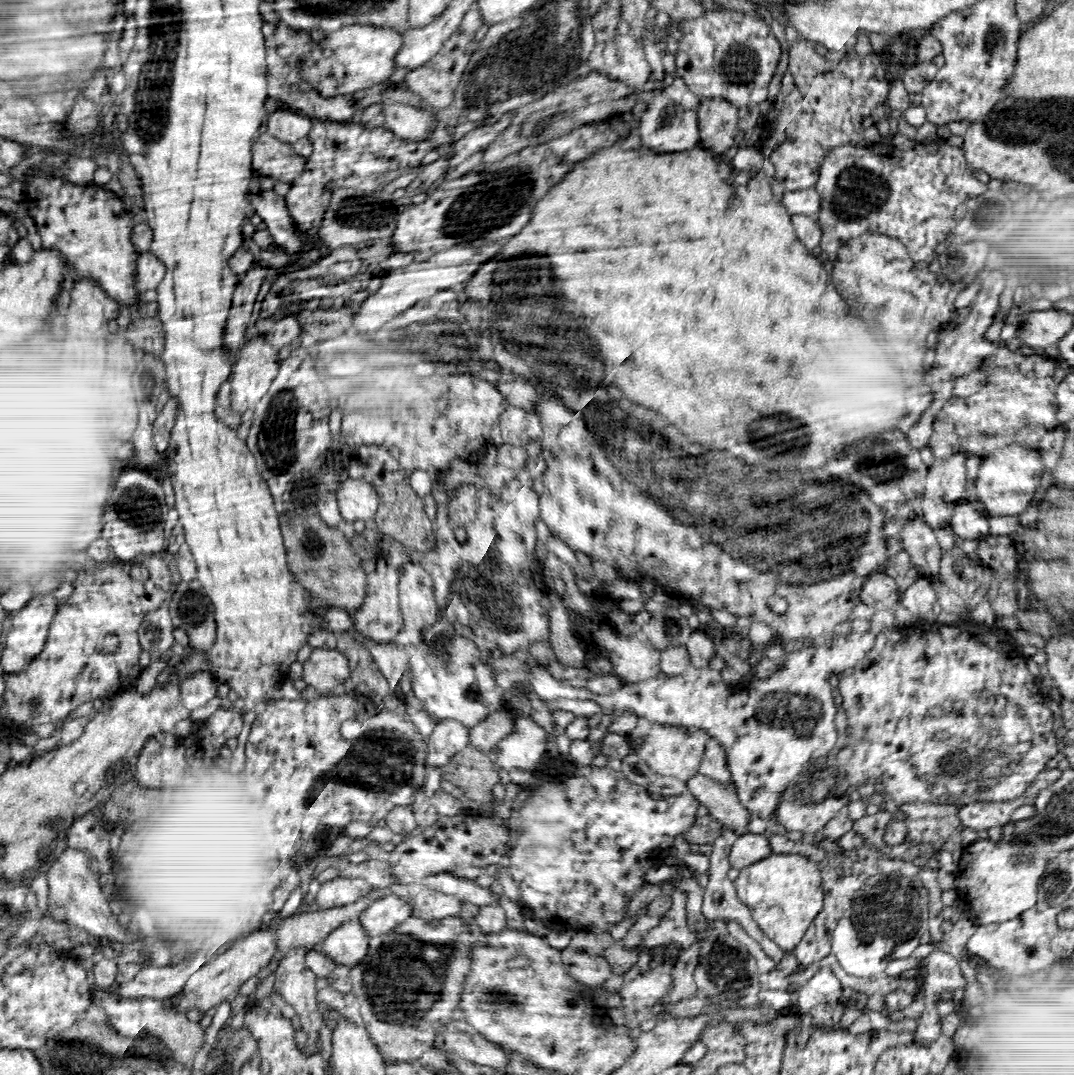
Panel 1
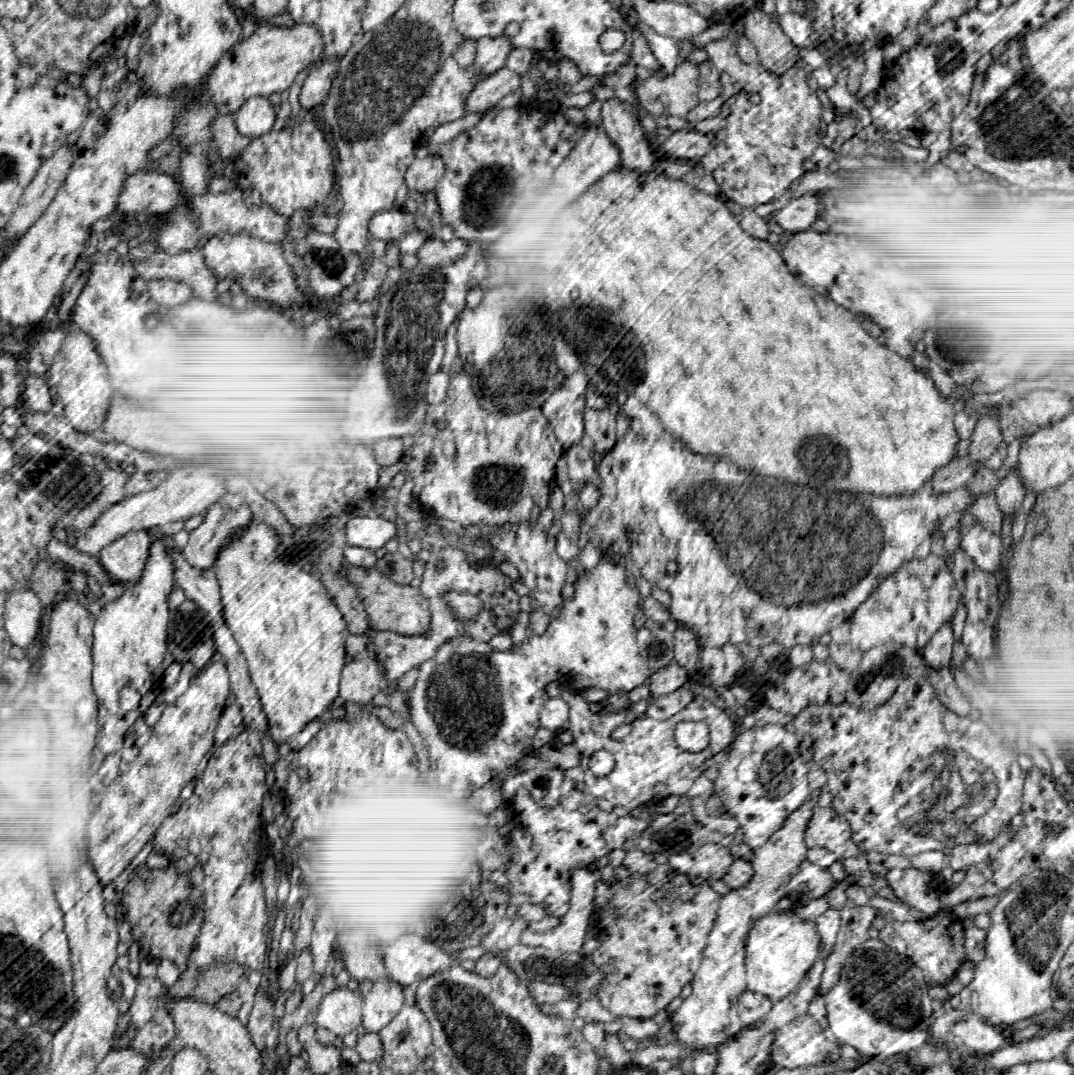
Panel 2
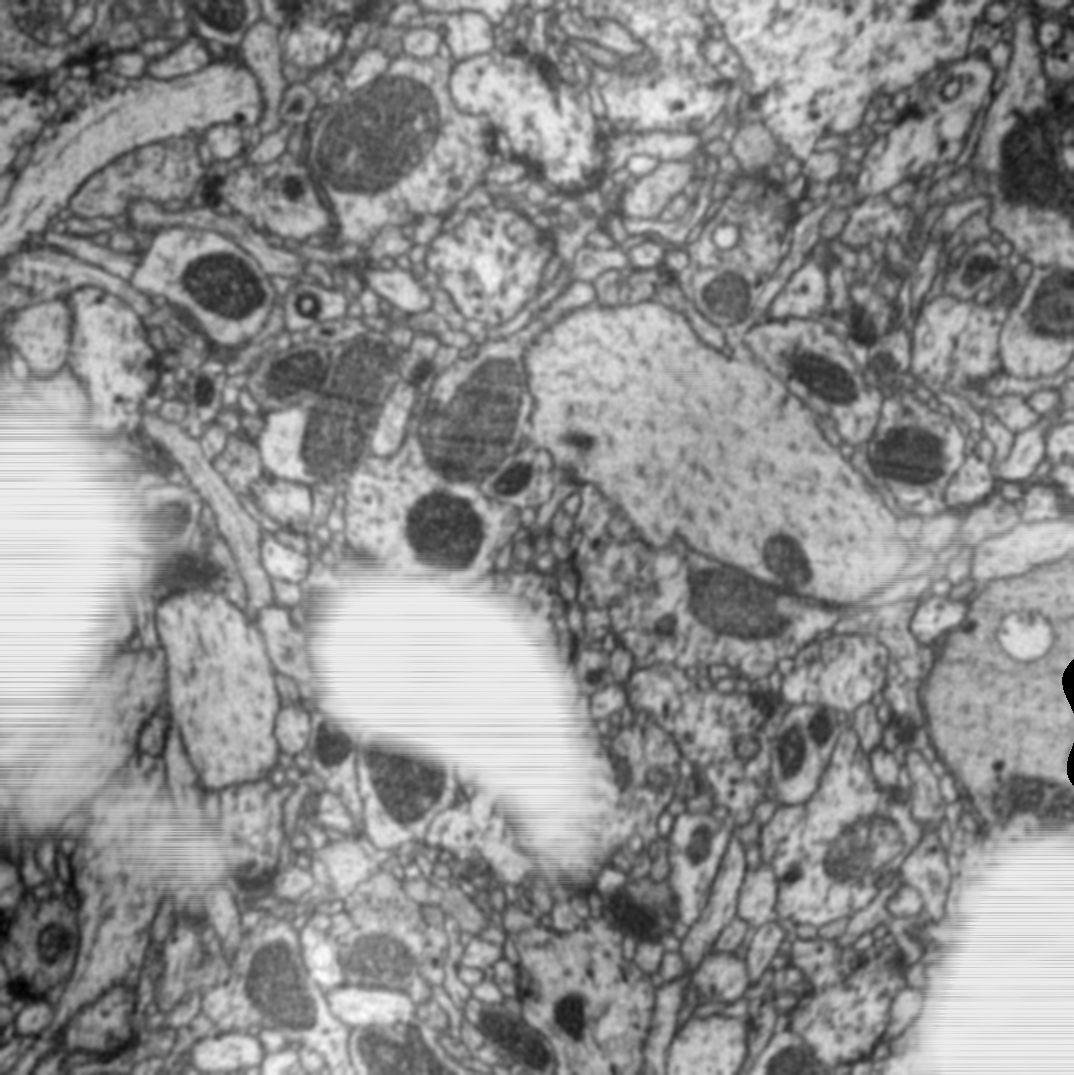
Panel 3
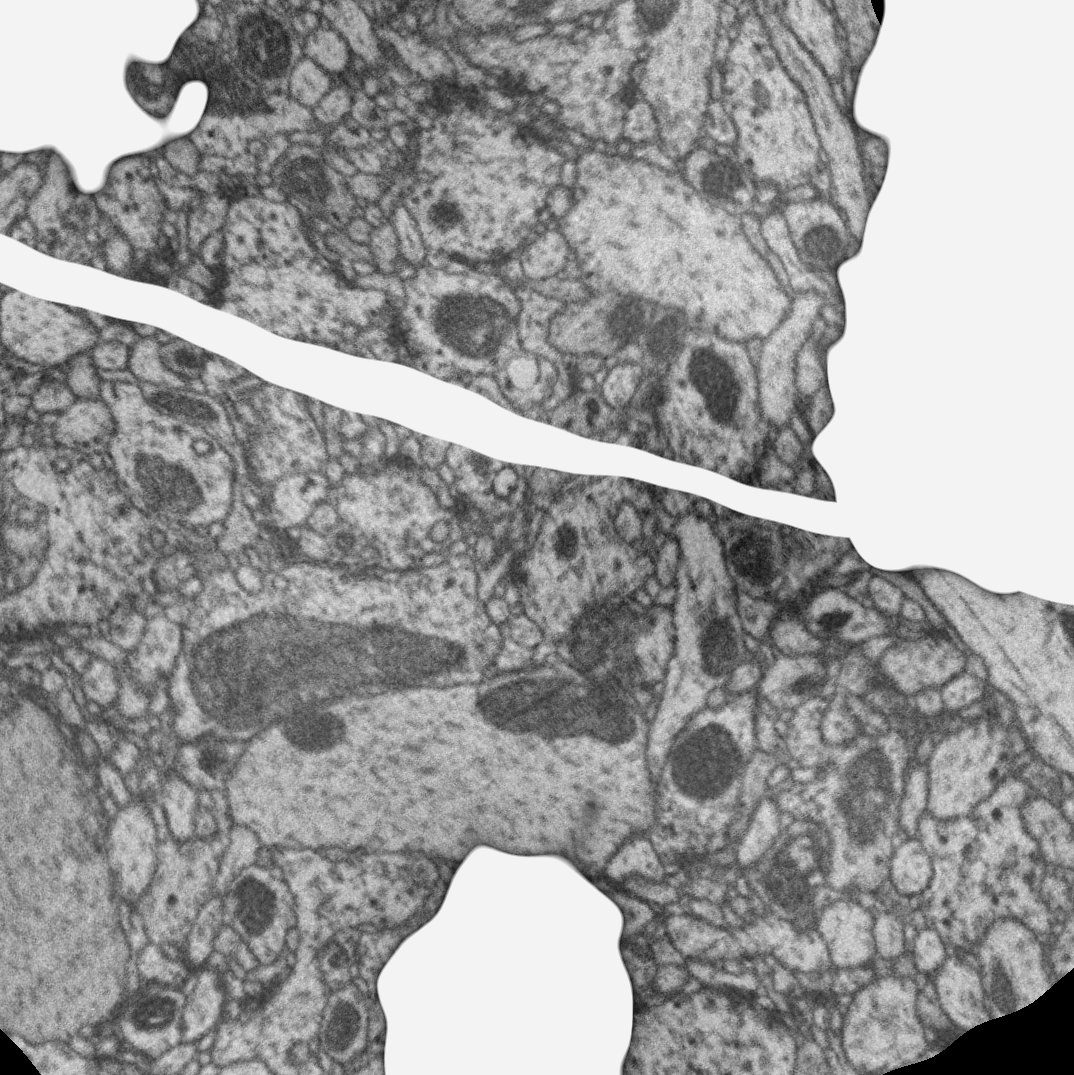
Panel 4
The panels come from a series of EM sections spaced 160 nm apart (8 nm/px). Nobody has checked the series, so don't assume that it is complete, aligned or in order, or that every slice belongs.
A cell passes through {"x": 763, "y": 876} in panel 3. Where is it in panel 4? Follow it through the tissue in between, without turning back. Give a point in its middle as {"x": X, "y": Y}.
{"x": 83, "y": 427}

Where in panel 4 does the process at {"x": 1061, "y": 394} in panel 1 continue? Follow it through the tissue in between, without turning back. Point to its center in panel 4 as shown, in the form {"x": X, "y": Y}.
{"x": 150, "y": 964}

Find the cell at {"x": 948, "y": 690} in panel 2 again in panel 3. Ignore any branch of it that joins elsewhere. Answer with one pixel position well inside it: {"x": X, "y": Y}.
{"x": 887, "y": 770}

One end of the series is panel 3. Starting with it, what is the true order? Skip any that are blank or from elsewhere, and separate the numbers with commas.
3, 2, 4, 1

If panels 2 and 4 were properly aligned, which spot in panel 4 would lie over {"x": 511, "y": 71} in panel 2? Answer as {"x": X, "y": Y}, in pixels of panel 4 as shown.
{"x": 743, "y": 871}

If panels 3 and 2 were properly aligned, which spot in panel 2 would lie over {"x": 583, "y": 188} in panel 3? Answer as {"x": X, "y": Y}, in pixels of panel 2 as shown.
{"x": 614, "y": 75}

